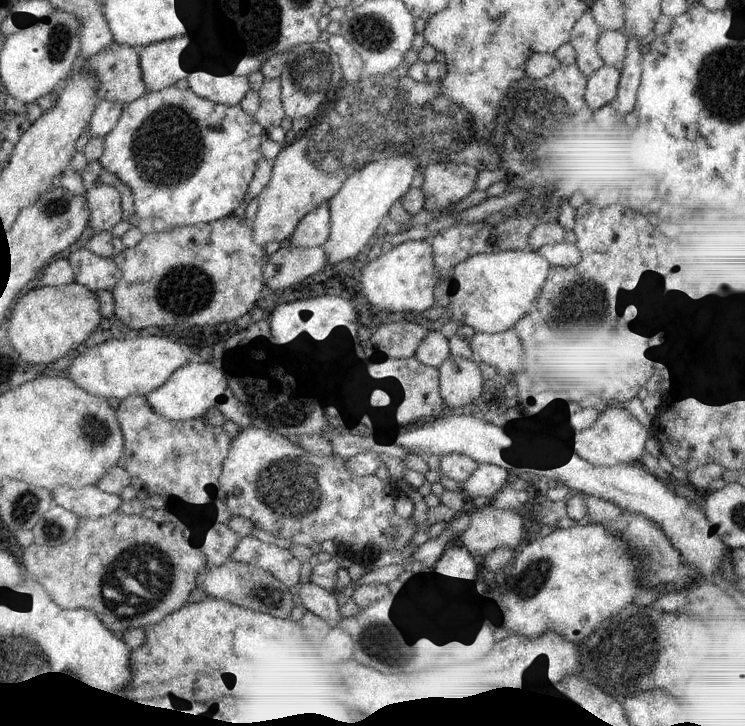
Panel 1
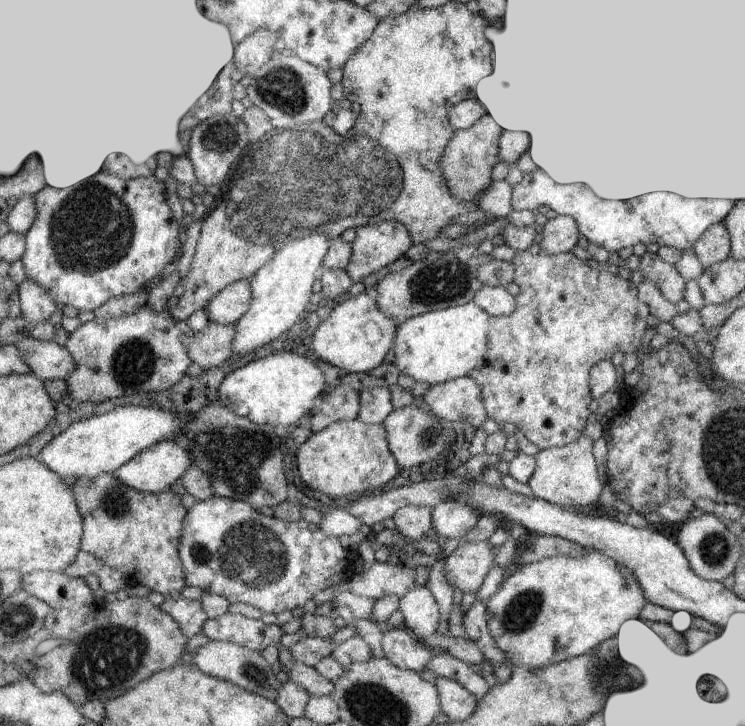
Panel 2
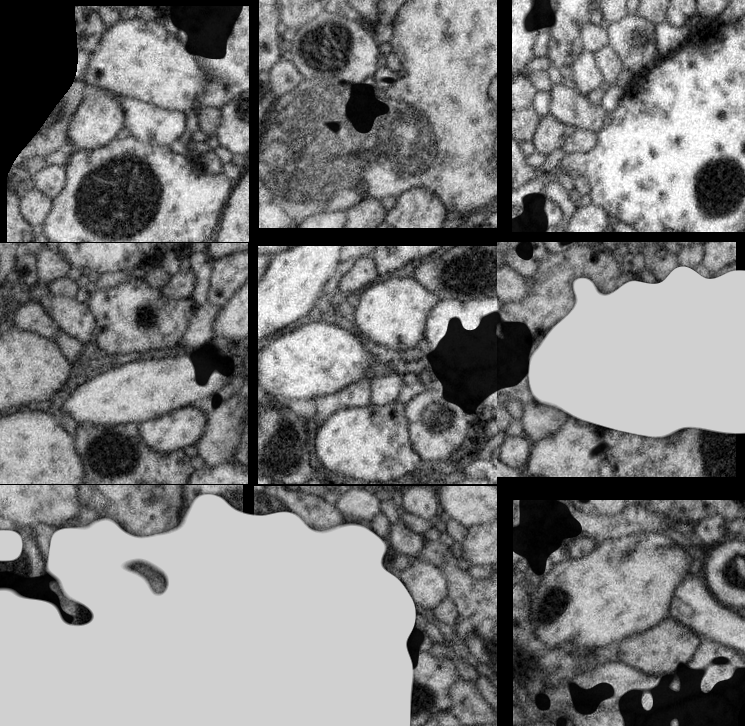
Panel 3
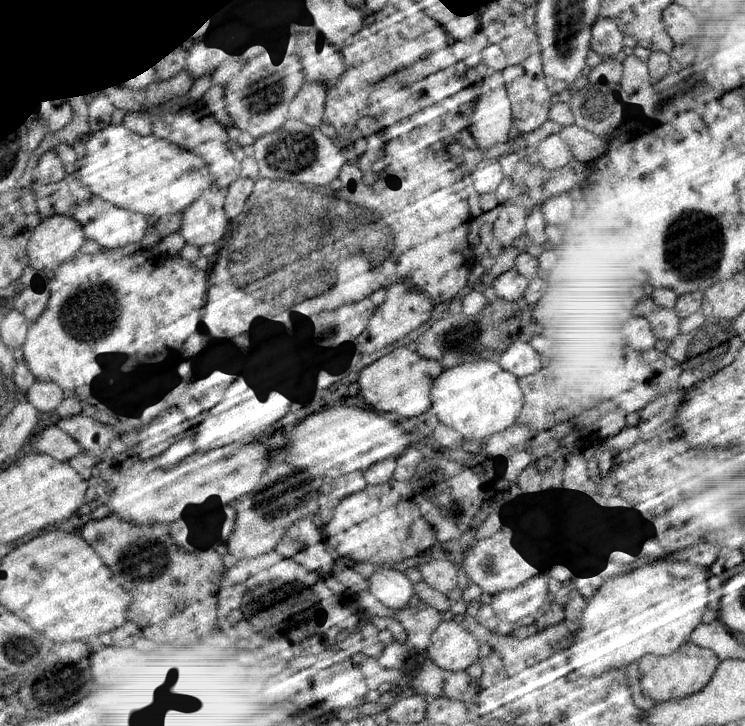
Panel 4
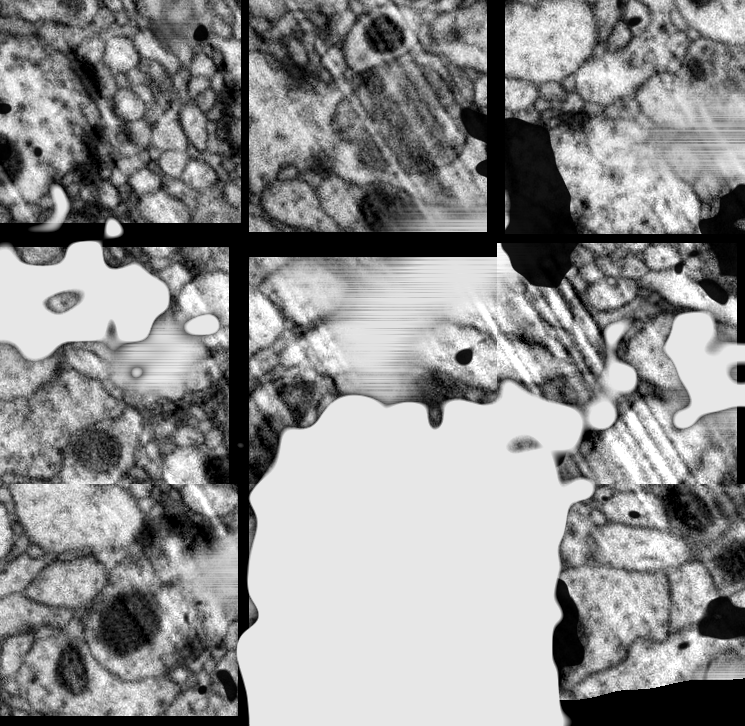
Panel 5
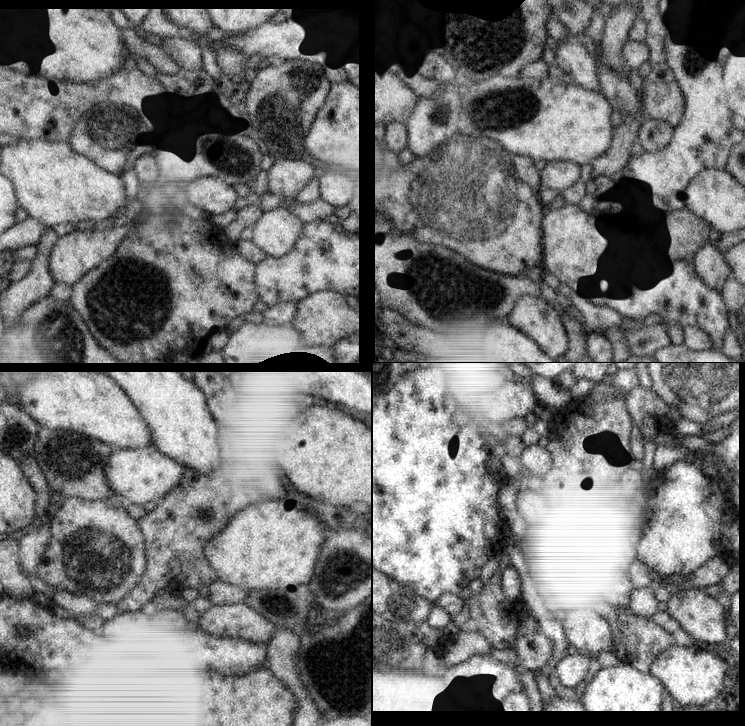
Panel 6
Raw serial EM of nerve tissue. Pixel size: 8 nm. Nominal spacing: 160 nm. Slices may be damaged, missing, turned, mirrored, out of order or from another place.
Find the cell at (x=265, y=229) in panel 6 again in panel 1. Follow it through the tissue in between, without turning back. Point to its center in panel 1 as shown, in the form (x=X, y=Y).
(x=456, y=570)

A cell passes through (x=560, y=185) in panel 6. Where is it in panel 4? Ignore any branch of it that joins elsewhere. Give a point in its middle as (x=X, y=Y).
(x=206, y=222)

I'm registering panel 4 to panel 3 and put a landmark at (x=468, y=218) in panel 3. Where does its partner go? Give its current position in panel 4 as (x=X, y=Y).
(x=446, y=304)

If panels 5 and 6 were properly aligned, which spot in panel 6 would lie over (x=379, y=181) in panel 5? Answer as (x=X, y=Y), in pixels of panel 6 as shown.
(x=431, y=247)

